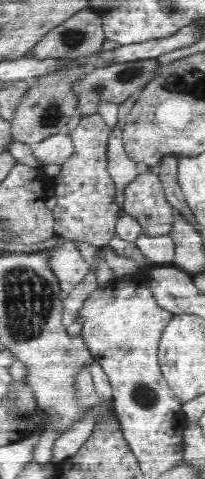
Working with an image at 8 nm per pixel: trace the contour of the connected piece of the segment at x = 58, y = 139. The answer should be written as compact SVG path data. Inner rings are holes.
M57 133L31 145L31 150L41 165L62 165L74 155L74 144L69 133Z

